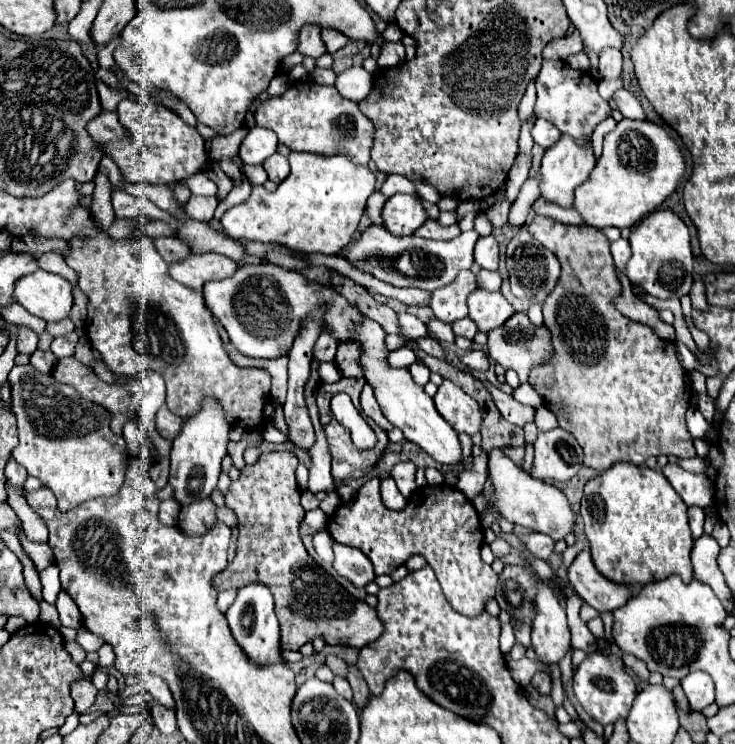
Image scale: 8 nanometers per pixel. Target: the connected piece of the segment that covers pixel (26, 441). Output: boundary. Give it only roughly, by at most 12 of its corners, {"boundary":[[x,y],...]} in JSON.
{"boundary":[[14,367],[26,471],[60,511],[112,497],[128,447],[110,411]]}

